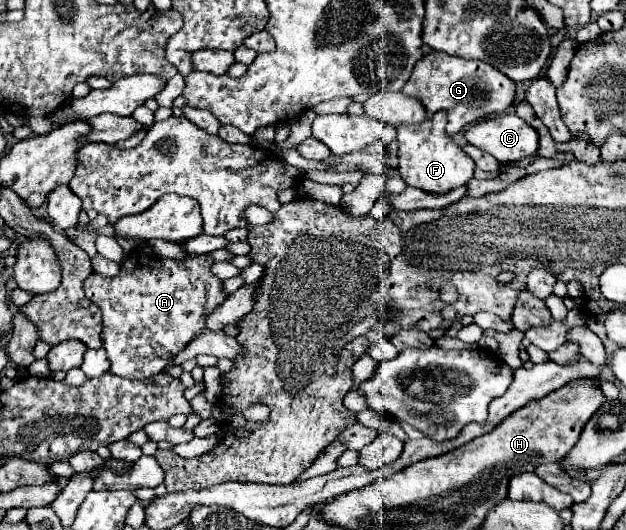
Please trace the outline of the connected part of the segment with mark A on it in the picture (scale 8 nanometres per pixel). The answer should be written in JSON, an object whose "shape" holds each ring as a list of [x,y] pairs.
{"shape":[[[130,251],[120,273],[104,279],[92,273],[84,281],[86,297],[102,309],[102,343],[110,357],[110,373],[126,379],[158,375],[186,345],[206,329],[206,317],[228,297],[222,279],[212,275],[210,255],[188,255],[182,261]]]}

